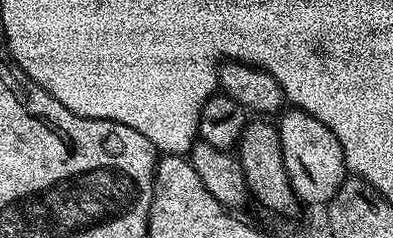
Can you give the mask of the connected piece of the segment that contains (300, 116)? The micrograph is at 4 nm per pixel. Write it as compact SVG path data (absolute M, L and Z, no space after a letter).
M295 109L285 110L279 116L278 126L282 141L282 161L286 165L290 185L301 204L328 204L346 179L344 154L342 145L338 145L338 137L334 137L334 133L330 133L322 121L310 117L310 113Z

